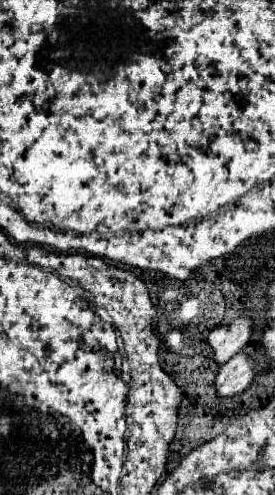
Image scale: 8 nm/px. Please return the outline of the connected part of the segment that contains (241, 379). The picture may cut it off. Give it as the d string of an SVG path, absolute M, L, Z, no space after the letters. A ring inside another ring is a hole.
M240 352L220 368L218 378L216 378L218 394L220 396L234 396L238 392L244 392L250 386L254 376L256 376L254 360L248 354Z

